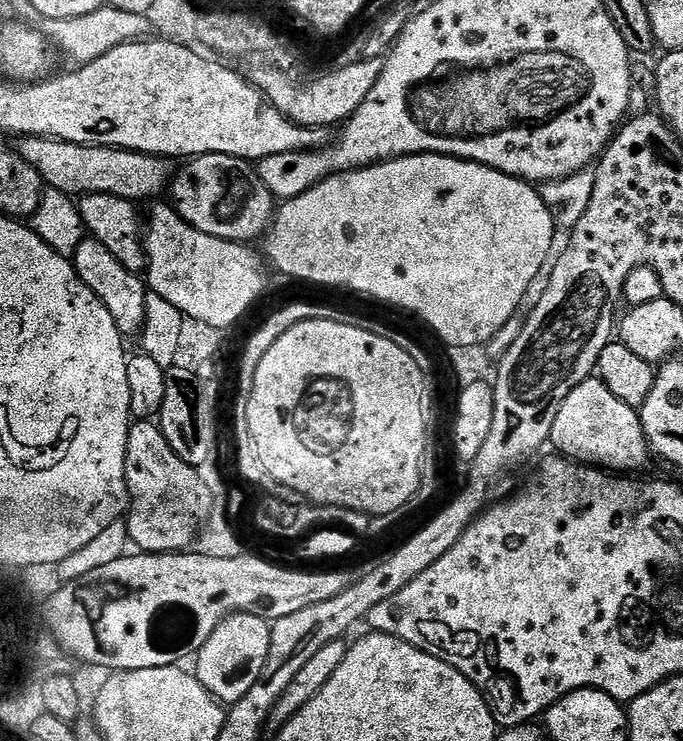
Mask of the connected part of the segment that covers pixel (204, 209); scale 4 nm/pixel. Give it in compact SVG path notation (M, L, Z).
M206 154L185 164L188 165L181 172L179 169L170 181L170 203L190 226L202 230L202 234L214 234L214 238L241 242L259 241L271 228L274 197L249 161L226 154Z

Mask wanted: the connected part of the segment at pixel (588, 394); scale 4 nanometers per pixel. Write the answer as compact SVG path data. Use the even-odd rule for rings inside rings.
M599 378L586 379L570 390L566 402L562 402L562 410L558 410L558 418L554 418L550 444L556 447L553 449L559 455L569 460L612 474L636 474L650 461L650 449L639 411L626 406L626 402L618 402Z

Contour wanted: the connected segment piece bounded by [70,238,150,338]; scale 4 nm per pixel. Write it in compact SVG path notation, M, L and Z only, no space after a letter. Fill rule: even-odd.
M86 238L70 259L76 266L78 278L82 278L82 282L94 290L102 306L110 310L110 318L114 318L114 326L118 326L120 335L125 338L139 337L146 322L147 296L150 293L145 281L137 273L126 270L126 266L122 266L122 262L118 262L118 258L102 246L102 242L91 238Z

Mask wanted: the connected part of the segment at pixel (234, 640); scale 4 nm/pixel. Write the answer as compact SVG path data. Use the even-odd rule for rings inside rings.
M233 612L212 631L210 638L206 638L206 642L196 653L194 674L198 682L202 682L202 686L206 686L210 695L221 704L225 706L236 704L238 698L244 697L249 692L250 686L258 682L262 666L266 666L266 658L270 654L271 633L271 623L260 616Z

